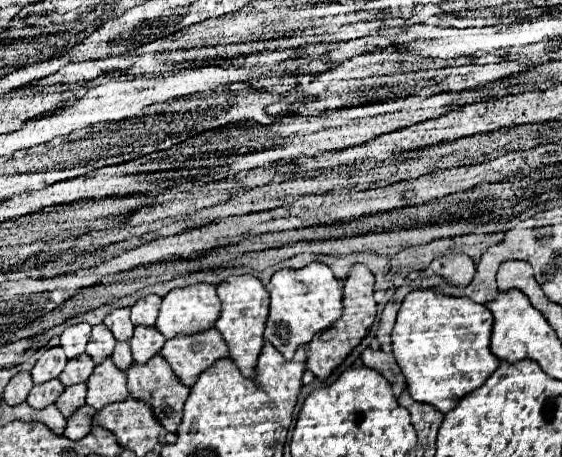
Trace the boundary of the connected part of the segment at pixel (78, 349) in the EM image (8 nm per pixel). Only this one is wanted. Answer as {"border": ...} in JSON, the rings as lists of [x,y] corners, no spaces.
{"border":[[[87,322],[71,324],[61,334],[61,348],[65,350],[67,358],[75,358],[85,352],[85,344],[91,336],[91,326]]]}

